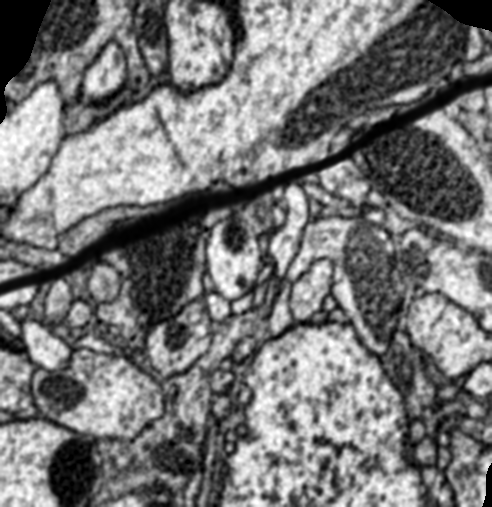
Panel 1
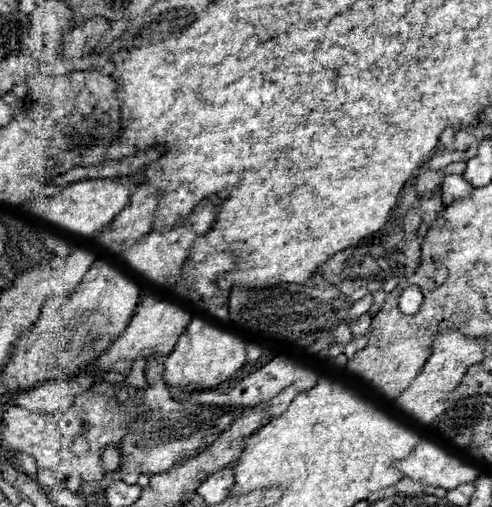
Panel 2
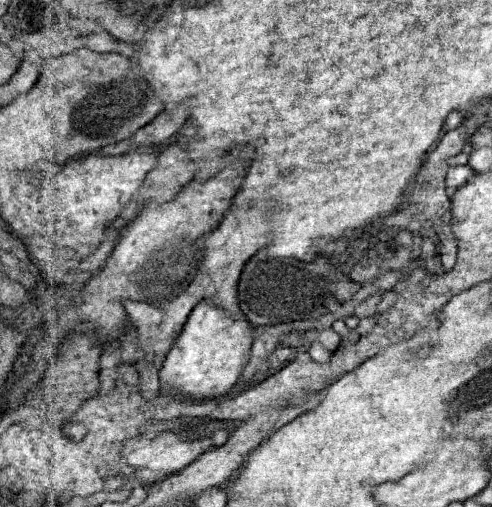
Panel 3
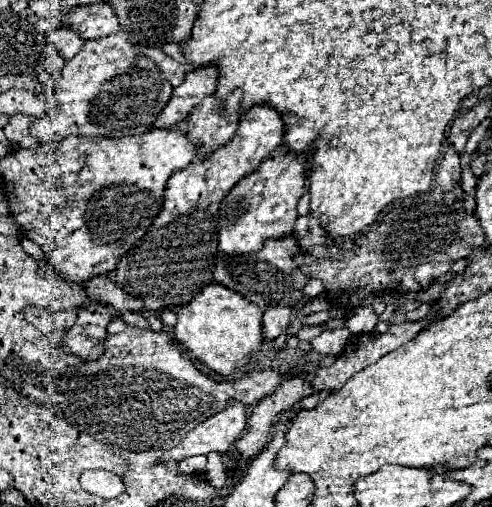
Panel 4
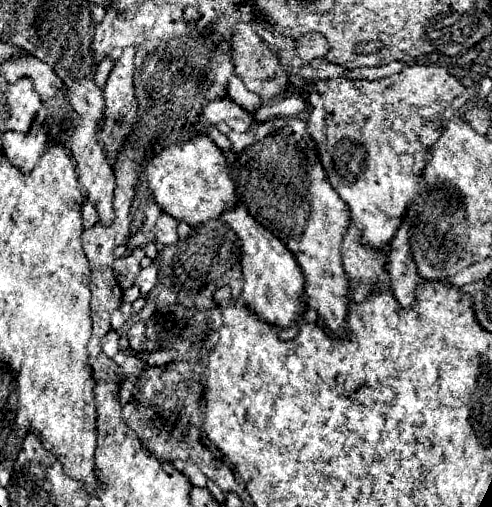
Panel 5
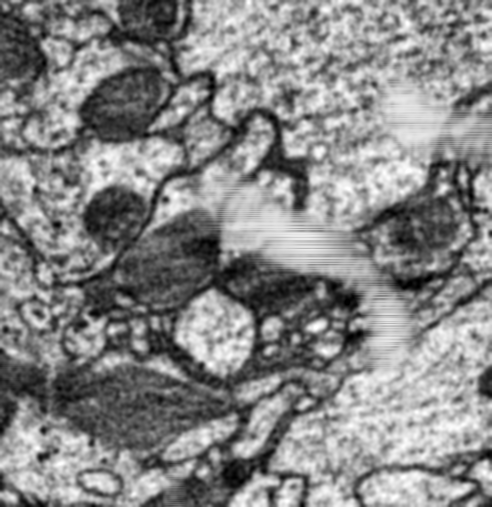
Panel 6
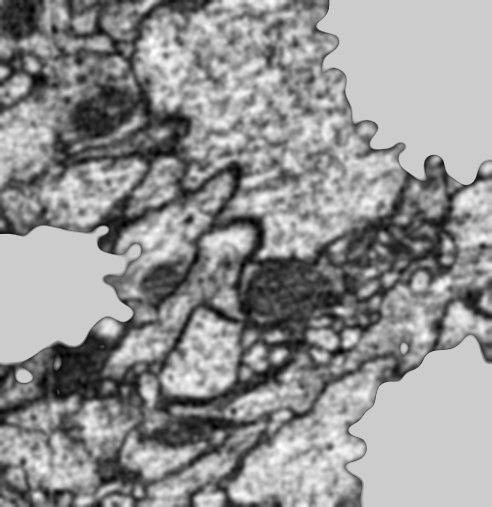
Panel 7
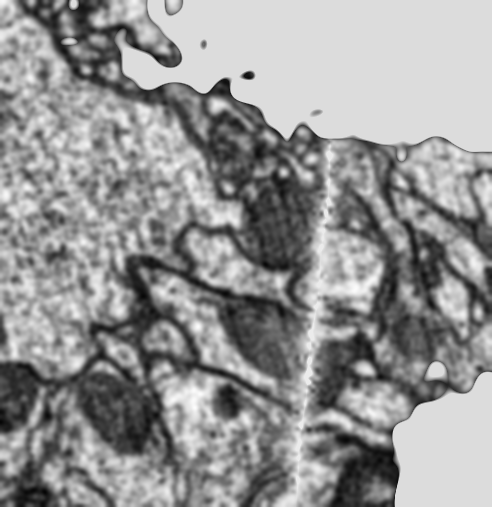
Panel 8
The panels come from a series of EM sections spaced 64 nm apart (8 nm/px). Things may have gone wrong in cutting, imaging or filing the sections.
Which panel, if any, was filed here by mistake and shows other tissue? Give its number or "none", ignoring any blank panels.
1

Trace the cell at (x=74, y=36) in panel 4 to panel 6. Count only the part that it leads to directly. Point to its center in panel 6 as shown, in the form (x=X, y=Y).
(x=59, y=52)

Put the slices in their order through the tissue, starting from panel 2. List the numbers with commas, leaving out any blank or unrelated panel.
2, 7, 3, 8, 5, 6, 4

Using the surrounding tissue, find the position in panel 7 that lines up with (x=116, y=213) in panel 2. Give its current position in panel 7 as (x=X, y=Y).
(x=127, y=191)

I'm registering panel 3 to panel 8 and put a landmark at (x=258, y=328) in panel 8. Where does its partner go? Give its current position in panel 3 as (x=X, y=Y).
(x=178, y=259)

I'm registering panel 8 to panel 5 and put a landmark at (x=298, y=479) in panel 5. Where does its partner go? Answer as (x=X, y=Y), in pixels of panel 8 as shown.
(x=61, y=120)

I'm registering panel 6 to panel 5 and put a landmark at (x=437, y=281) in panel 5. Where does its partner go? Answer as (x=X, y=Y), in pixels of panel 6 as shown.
(x=166, y=78)

